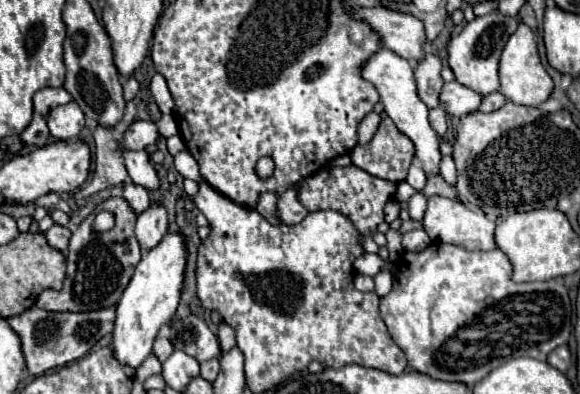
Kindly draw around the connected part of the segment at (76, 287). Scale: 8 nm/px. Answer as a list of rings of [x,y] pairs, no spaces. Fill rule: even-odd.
[[[111,197],[111,199],[107,199],[107,201],[103,201],[99,207],[97,207],[97,211],[95,213],[91,213],[79,227],[77,227],[77,231],[71,235],[71,241],[69,241],[69,249],[67,249],[67,275],[65,275],[65,283],[63,283],[63,289],[61,291],[53,291],[53,289],[45,289],[39,297],[37,297],[37,307],[39,309],[45,309],[45,311],[93,311],[93,309],[103,309],[103,307],[109,307],[109,305],[115,305],[119,299],[121,299],[121,295],[123,295],[123,291],[125,291],[125,287],[127,287],[127,283],[131,281],[131,275],[133,275],[133,271],[135,271],[135,267],[137,267],[137,263],[139,263],[139,259],[141,259],[141,247],[139,247],[139,241],[137,241],[137,237],[135,237],[135,233],[133,233],[133,227],[135,227],[135,219],[137,219],[137,215],[133,213],[133,209],[131,209],[131,205],[123,199],[123,197]],[[99,211],[109,211],[109,213],[113,213],[115,215],[115,227],[113,229],[109,229],[109,231],[95,231],[93,229],[93,221],[95,221],[95,213],[99,213]]]

